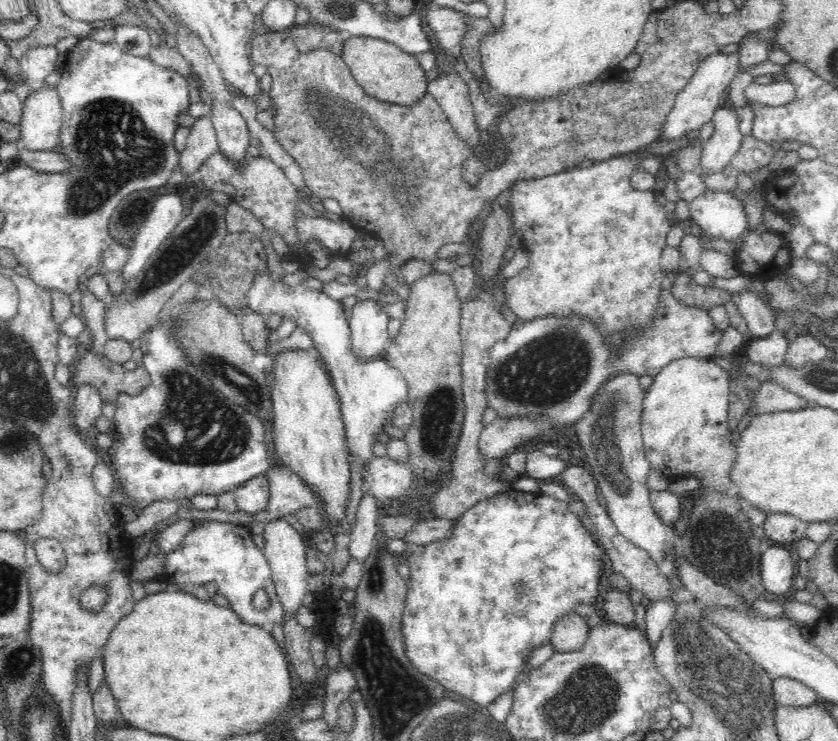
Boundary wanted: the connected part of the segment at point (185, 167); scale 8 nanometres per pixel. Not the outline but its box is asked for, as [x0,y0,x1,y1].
[179,116,218,176]

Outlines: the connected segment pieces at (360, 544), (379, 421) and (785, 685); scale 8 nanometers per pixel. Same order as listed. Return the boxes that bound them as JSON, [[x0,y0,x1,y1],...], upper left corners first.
[[349,488,381,562],[247,270,410,472],[773,677,818,707]]

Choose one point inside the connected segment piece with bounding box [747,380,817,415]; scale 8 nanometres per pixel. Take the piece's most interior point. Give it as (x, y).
(770, 396)

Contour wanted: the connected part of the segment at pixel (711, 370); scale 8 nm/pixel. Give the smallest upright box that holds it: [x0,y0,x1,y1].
[641,358,735,494]

